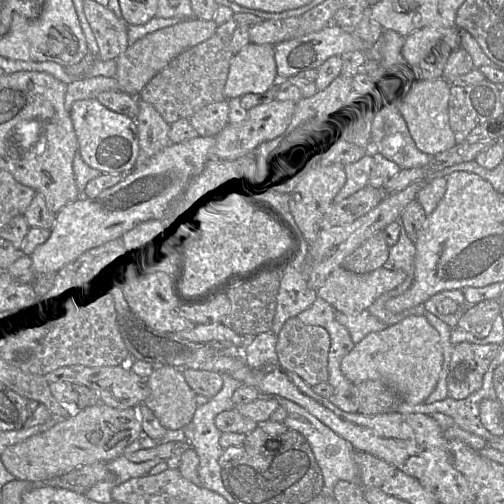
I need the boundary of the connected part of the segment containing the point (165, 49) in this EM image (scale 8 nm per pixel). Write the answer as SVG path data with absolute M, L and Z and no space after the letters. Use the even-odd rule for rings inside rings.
M186 19L175 25L149 33L132 45L129 45L116 59L117 70L115 78L120 85L120 91L138 97L147 83L174 58L185 50L209 39L213 36L217 27L214 20Z

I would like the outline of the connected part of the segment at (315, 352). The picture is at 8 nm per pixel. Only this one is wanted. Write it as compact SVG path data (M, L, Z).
M298 316L291 317L284 323L276 343L279 365L299 375L310 386L328 382L329 350L330 336L328 331L321 326L304 324Z

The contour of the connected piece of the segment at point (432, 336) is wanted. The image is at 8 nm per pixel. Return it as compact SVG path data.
M411 315L387 328L369 333L341 360L340 368L351 383L382 380L391 385L409 405L424 403L435 389L443 367L444 356L438 331L424 315Z

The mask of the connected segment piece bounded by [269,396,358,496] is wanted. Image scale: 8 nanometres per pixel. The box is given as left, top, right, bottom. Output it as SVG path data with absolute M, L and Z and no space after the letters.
M269 396L269 397L274 397L279 403L279 406L283 407L286 410L287 415L283 421L286 427L288 429L292 429L292 430L295 430L301 433L308 441L314 453L314 456L316 458L316 461L322 470L323 477L324 477L324 487L323 487L323 491L321 495L324 495L324 493L327 491L329 494L331 494L331 496L333 496L334 487L336 483L341 480L344 480L344 481L356 481L357 480L358 470L356 467L356 463L354 461L354 453L356 450L348 441L346 441L344 438L337 435L329 427L323 424L319 419L317 419L315 416L310 414L306 409L296 404L295 402L290 401L281 396Z

